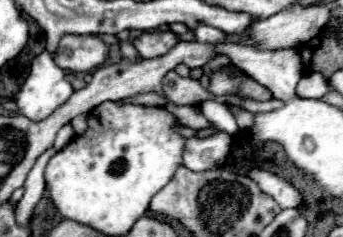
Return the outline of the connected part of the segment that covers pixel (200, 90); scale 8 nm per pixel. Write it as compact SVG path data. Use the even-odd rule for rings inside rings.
M170 71L168 77L164 77L164 95L166 95L168 101L172 101L176 105L196 105L196 103L202 103L202 101L214 97L214 95L210 95L206 91L209 86L208 79L204 75L200 79L201 83L196 83L192 79L178 77L174 71Z

